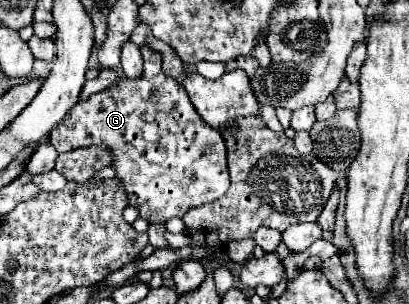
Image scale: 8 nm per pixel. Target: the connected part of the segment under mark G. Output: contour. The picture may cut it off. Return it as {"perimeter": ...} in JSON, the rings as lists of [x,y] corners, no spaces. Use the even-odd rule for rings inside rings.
{"perimeter":[[[148,44],[140,46],[140,52],[144,56],[144,78],[120,80],[110,88],[78,102],[72,108],[70,118],[50,132],[50,142],[58,154],[92,144],[106,144],[112,152],[112,168],[116,170],[116,178],[128,194],[128,206],[136,208],[140,218],[152,224],[168,222],[174,216],[182,218],[186,210],[218,200],[228,192],[230,176],[226,166],[226,146],[220,132],[208,128],[204,120],[200,120],[200,114],[192,108],[184,88],[162,72],[160,52],[152,52]]]}

